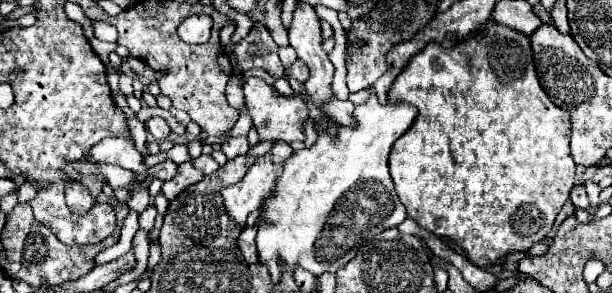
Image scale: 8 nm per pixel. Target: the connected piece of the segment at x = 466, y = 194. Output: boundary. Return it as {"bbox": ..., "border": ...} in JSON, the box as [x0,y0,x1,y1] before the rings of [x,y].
{"bbox":[388,22,578,268],"border":[[[490,22],[488,30],[476,38],[476,40],[466,40],[464,44],[458,44],[450,50],[444,50],[440,44],[432,42],[428,44],[422,52],[418,52],[408,66],[404,68],[404,72],[394,80],[390,92],[388,92],[388,100],[394,102],[408,102],[412,106],[418,108],[418,118],[412,124],[412,128],[400,136],[392,150],[390,150],[390,174],[396,186],[396,192],[400,196],[400,202],[406,206],[408,216],[414,218],[422,228],[434,232],[436,236],[448,236],[452,238],[452,242],[456,242],[468,262],[480,266],[480,268],[490,268],[494,262],[498,262],[500,258],[504,258],[506,254],[512,252],[528,252],[532,248],[532,244],[540,242],[554,224],[556,214],[562,210],[564,202],[570,196],[572,186],[578,182],[576,180],[576,164],[572,160],[570,151],[570,136],[572,130],[572,122],[570,122],[570,112],[558,108],[556,104],[550,102],[550,98],[546,96],[546,92],[542,90],[536,70],[534,70],[534,62],[532,62],[532,48],[530,48],[530,38],[512,30],[512,28],[504,28],[500,24]]]}

